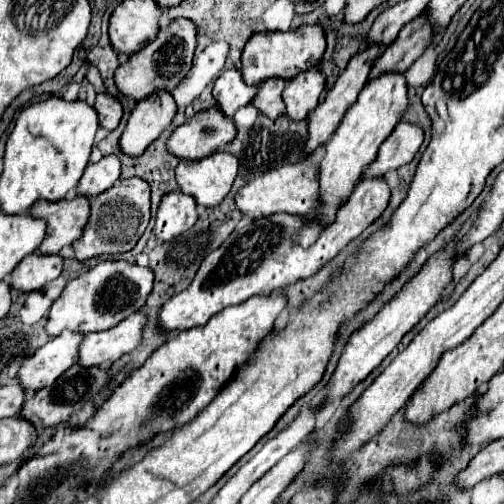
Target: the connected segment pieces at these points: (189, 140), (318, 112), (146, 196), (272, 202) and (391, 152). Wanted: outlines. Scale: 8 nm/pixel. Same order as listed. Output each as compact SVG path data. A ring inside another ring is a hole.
M210 107L202 113L196 113L184 125L176 127L168 137L168 153L178 159L198 161L208 153L214 153L232 141L234 121L224 119L218 107Z
M368 47L366 51L354 55L354 57L350 59L346 71L336 79L334 87L330 87L330 89L322 95L318 107L308 113L308 141L306 141L306 145L304 145L304 155L306 155L306 157L310 157L320 145L324 145L324 143L332 137L332 133L334 133L336 127L340 125L342 115L346 113L346 109L356 103L356 97L358 97L360 89L366 85L368 73L370 73L372 63L374 63L374 59L376 59L378 55L380 55L380 47Z
M120 179L104 195L90 199L90 217L84 227L84 235L72 245L74 259L86 261L100 255L118 255L134 249L150 221L150 187L142 179Z
M302 159L298 163L290 163L278 169L272 169L260 177L254 177L248 181L238 193L236 193L236 209L250 217L260 219L274 213L290 213L290 215L310 215L312 207L316 207L318 199L318 179L316 179L316 167L310 159Z
M400 121L394 127L392 135L382 143L376 163L368 167L364 177L382 177L386 171L410 163L418 153L422 141L424 141L424 131L416 123Z

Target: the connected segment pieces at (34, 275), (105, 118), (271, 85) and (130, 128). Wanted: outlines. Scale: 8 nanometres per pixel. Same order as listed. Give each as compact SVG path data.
M28 255L8 277L8 285L14 293L30 293L42 289L48 281L54 281L62 273L62 257L58 255Z
M100 93L100 95L96 95L94 109L98 113L100 127L104 127L108 131L114 131L118 127L120 117L122 117L122 105L120 105L120 101L116 101L114 97L110 97L108 93Z
M268 79L258 87L258 93L252 99L252 105L266 115L268 119L276 119L284 111L284 101L282 101L282 89L284 89L284 79Z
M158 91L156 95L140 101L120 137L120 151L124 155L140 157L144 149L172 123L176 103L170 93Z

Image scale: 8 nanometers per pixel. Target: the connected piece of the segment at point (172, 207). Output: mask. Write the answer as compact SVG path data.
M172 191L160 201L154 233L160 241L168 241L192 227L196 219L196 201L190 195L184 195L182 191Z

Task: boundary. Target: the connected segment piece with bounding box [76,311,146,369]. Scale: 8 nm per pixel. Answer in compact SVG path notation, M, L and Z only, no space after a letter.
M138 311L136 315L130 315L128 319L124 319L124 323L118 323L108 331L84 335L78 347L76 363L84 369L112 365L122 355L136 349L136 345L142 339L144 325L146 325L146 317Z

